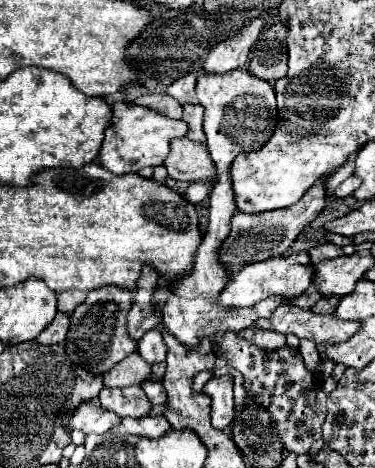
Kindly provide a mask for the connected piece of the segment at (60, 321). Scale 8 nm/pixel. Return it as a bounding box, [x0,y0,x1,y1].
[36,313,70,345]

